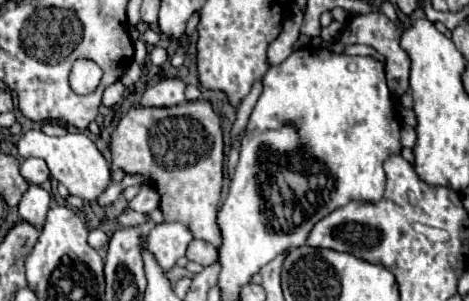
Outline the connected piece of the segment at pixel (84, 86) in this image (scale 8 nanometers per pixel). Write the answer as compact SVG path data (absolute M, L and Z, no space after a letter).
M77 59L71 71L71 89L79 95L87 95L91 91L97 89L99 81L101 81L103 71L99 69L99 65L95 61L89 59Z

